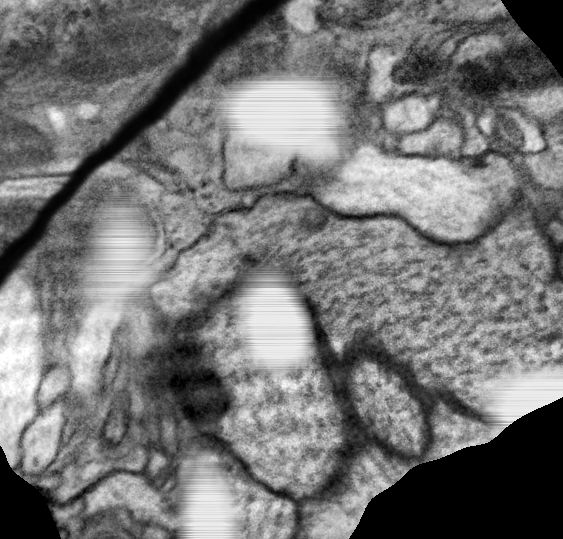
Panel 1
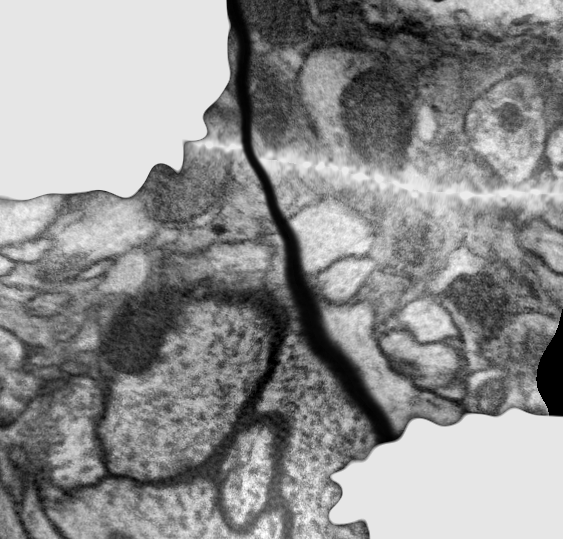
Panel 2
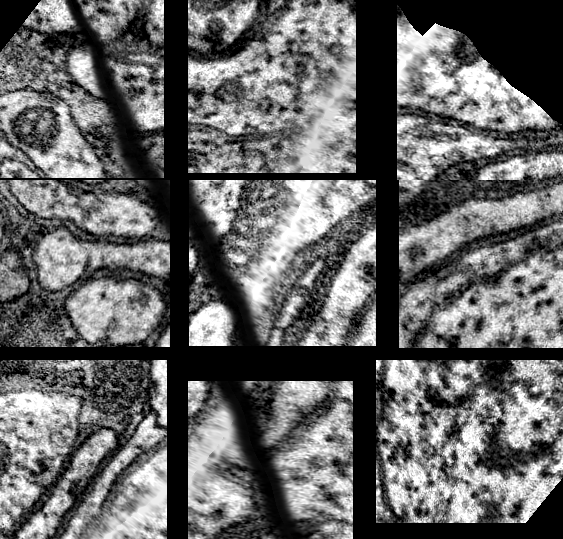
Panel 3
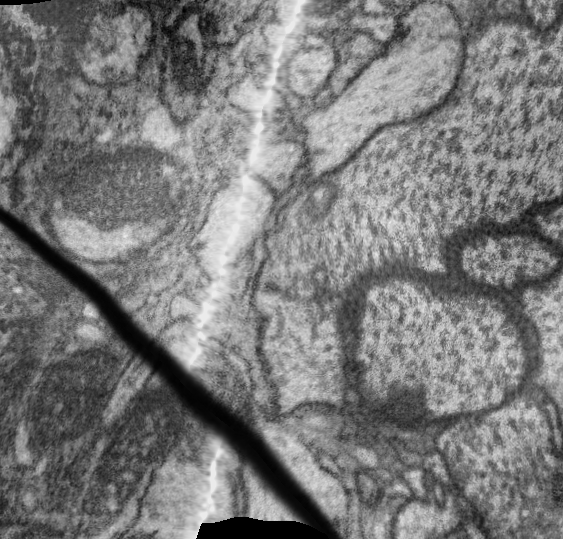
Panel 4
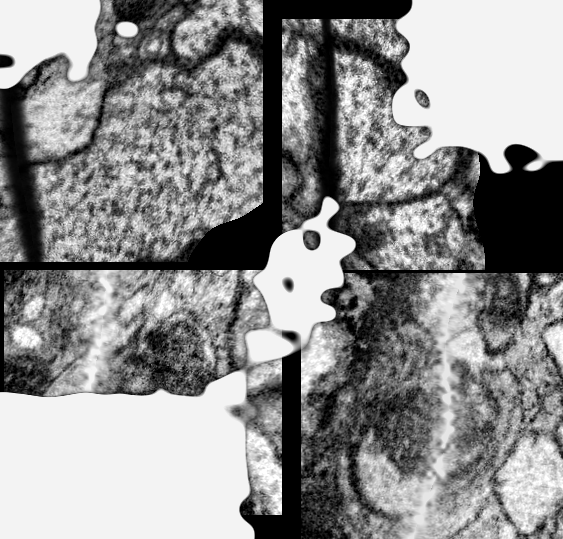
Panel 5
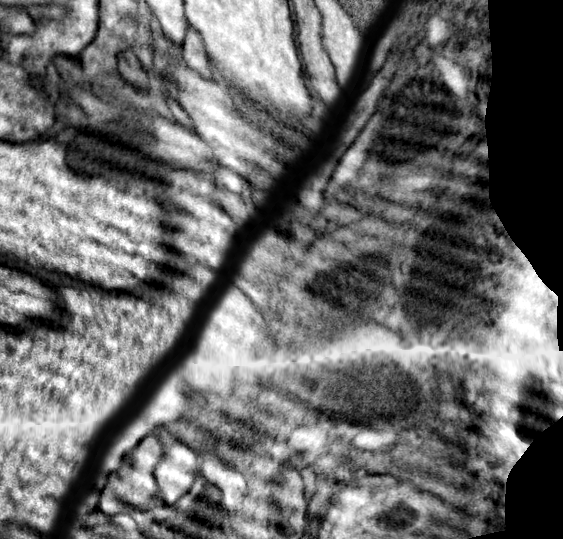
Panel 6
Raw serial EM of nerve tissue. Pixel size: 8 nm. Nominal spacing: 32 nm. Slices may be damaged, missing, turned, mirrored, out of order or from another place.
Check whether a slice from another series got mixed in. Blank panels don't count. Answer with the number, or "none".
3

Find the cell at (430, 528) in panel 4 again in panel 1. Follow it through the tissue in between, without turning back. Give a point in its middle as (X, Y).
(145, 501)

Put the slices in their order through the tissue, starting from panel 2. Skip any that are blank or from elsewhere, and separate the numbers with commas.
2, 6, 1, 4, 5

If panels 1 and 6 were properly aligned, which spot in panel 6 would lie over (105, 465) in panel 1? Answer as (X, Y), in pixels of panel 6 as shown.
(106, 31)

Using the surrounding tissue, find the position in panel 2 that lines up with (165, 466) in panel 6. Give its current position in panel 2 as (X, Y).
(416, 331)

